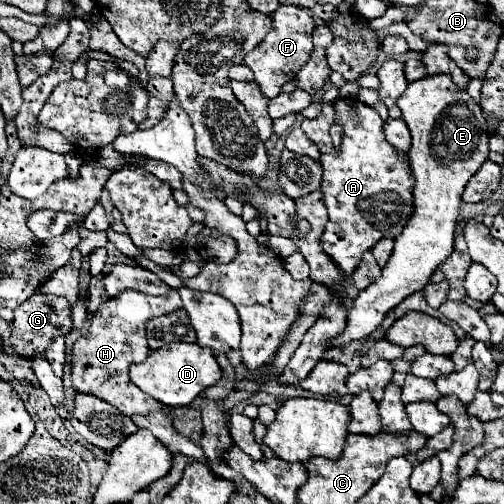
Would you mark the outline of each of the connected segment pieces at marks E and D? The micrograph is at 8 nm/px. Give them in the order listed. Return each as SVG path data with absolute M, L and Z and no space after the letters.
M429 75L411 81L397 105L403 111L403 121L413 137L409 159L415 175L415 215L395 239L393 255L383 267L381 277L355 297L345 331L335 337L331 345L345 345L369 337L395 305L429 283L433 271L453 251L455 225L465 185L489 155L487 121L481 107L467 95L467 91L459 89L449 75Z
M167 343L165 347L151 351L143 363L131 365L131 381L147 395L169 407L185 407L195 397L199 397L207 387L213 387L221 379L221 367L211 349L205 349L197 343Z

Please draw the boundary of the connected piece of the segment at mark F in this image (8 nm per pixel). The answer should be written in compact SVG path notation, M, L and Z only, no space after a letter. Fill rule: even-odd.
M283 5L273 14L281 14L279 19L275 17L275 29L271 29L267 33L267 37L253 49L253 53L249 53L249 57L245 57L245 65L255 73L255 81L261 85L261 91L269 99L279 95L281 85L287 81L293 81L297 71L311 57L311 51L313 51L311 39L313 39L313 31L317 27L315 17L311 17L309 11L305 11L303 7L297 7L297 5Z

